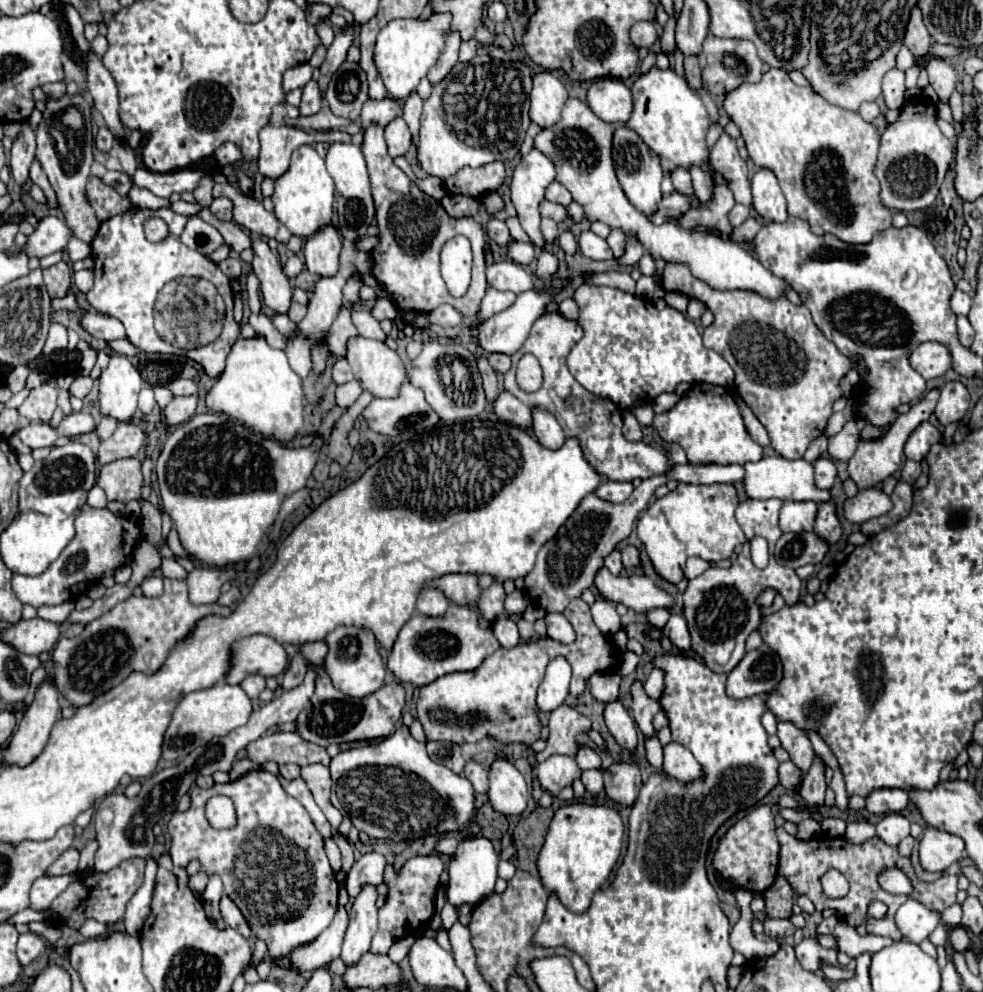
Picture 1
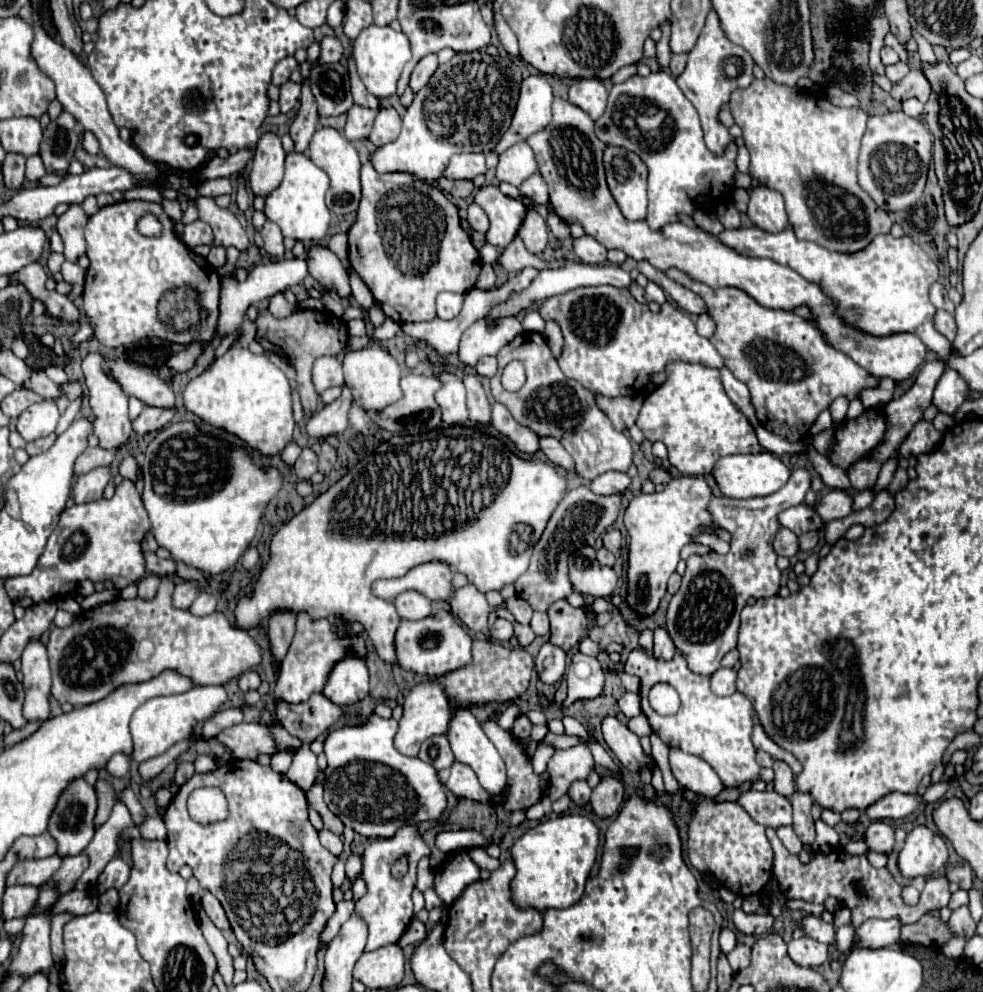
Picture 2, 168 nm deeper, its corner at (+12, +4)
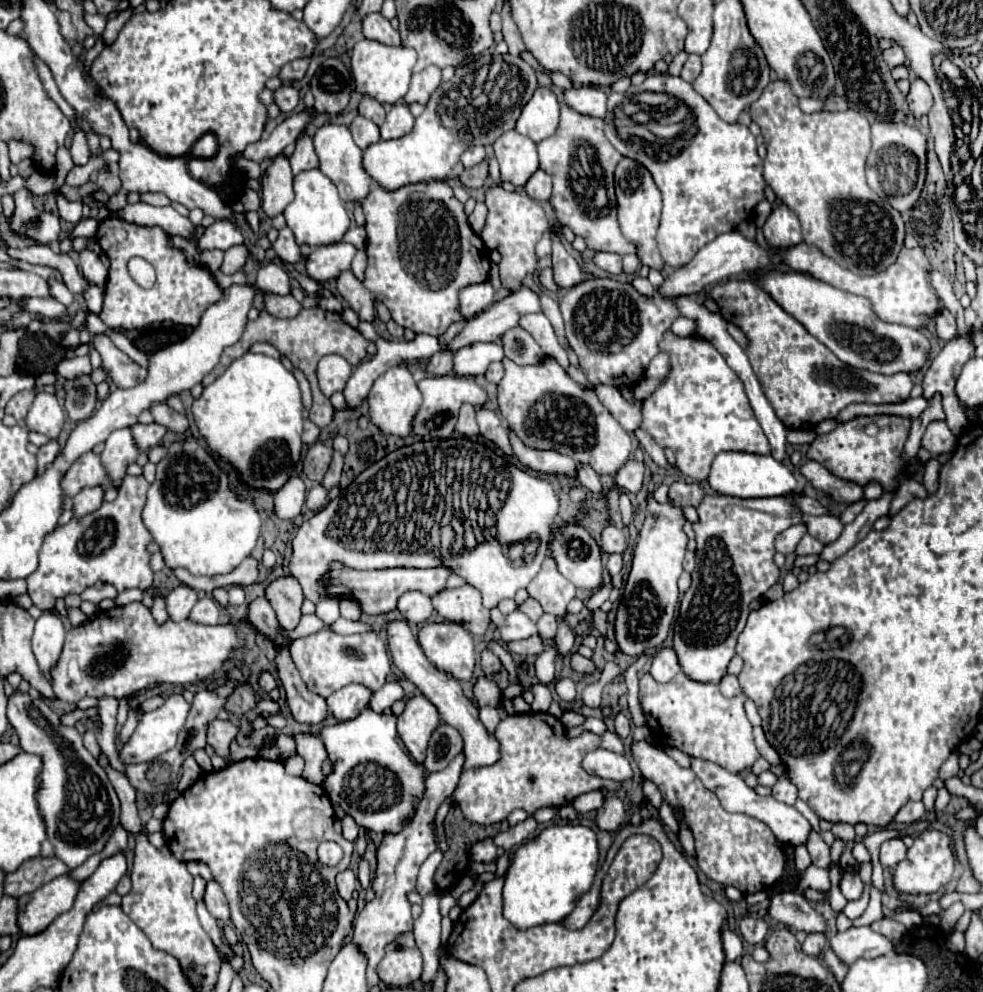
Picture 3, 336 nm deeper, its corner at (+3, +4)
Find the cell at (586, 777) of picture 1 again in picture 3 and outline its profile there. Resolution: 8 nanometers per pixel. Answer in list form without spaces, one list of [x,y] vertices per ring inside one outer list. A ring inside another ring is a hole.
[[[592,790],[592,792],[586,792],[586,794],[580,794],[578,798],[574,798],[572,806],[578,810],[578,812],[590,812],[590,810],[598,810],[604,802],[604,794],[600,790]]]

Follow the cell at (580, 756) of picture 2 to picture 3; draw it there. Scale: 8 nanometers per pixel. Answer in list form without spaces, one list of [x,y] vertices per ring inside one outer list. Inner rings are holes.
[[[596,748],[594,752],[588,752],[582,760],[582,768],[598,778],[608,778],[608,780],[628,780],[632,778],[632,768],[628,760],[620,754],[614,754],[604,748]]]

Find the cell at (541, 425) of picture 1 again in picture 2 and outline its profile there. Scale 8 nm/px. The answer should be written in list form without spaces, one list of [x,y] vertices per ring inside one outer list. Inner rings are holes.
[[[539,438],[539,444],[541,444],[543,454],[545,454],[555,466],[563,468],[565,472],[575,472],[573,458],[571,458],[569,452],[559,444],[559,440],[555,440],[555,438]]]

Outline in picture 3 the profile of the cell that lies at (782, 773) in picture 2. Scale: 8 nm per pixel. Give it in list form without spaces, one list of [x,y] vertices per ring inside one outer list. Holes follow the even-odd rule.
[[[784,770],[784,774],[778,778],[778,782],[774,784],[774,788],[772,788],[772,796],[776,798],[776,800],[780,800],[780,802],[784,802],[784,804],[794,804],[796,802],[796,798],[798,798],[798,790],[796,790],[796,786],[792,784],[792,780],[790,780],[790,776],[788,776],[788,770]]]

